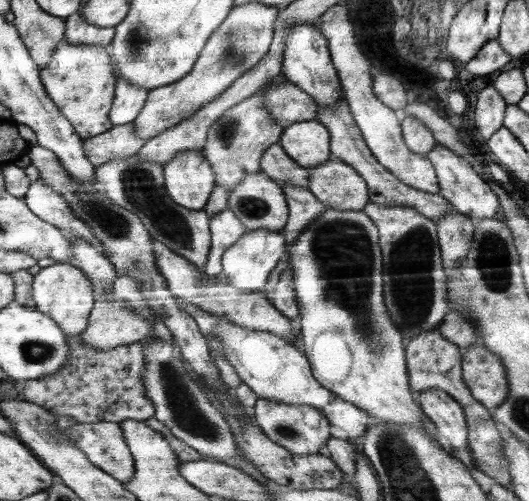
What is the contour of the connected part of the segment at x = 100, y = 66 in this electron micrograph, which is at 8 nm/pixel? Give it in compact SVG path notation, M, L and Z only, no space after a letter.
M65 39L52 54L52 60L42 67L39 77L51 100L59 106L75 132L84 140L99 136L113 126L110 111L118 79L107 48L92 44L74 45Z

